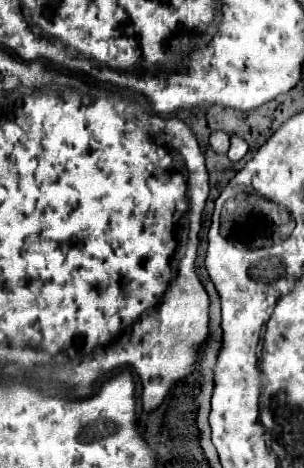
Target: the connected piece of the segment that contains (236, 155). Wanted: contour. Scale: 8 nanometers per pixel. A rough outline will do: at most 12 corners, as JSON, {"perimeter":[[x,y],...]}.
{"perimeter":[[242,137],[230,139],[230,161],[240,161],[248,151]]}

